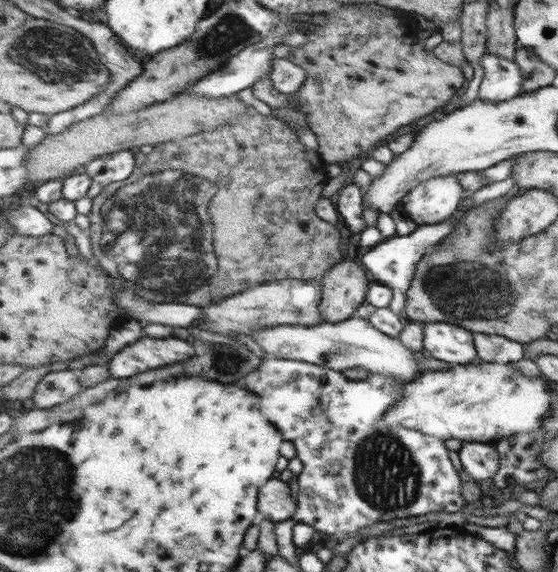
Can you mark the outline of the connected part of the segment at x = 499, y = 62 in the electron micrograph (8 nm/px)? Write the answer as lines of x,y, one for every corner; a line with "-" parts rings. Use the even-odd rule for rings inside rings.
486,53
481,65
485,72
479,88
479,98
489,100
489,103
501,103
522,93
526,79
516,60

